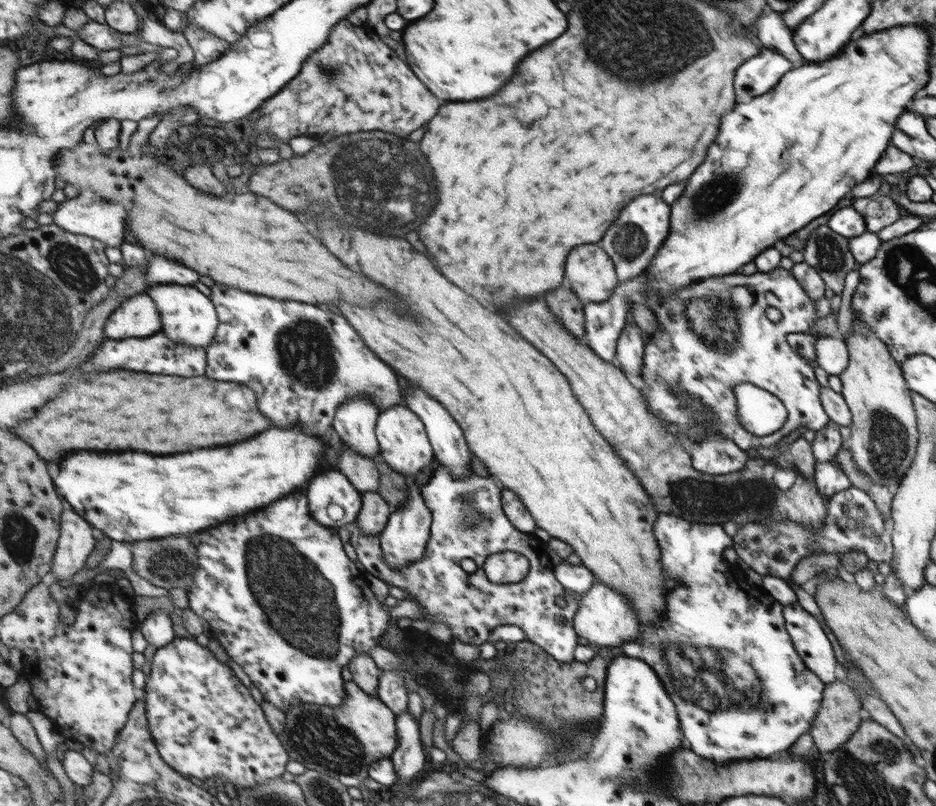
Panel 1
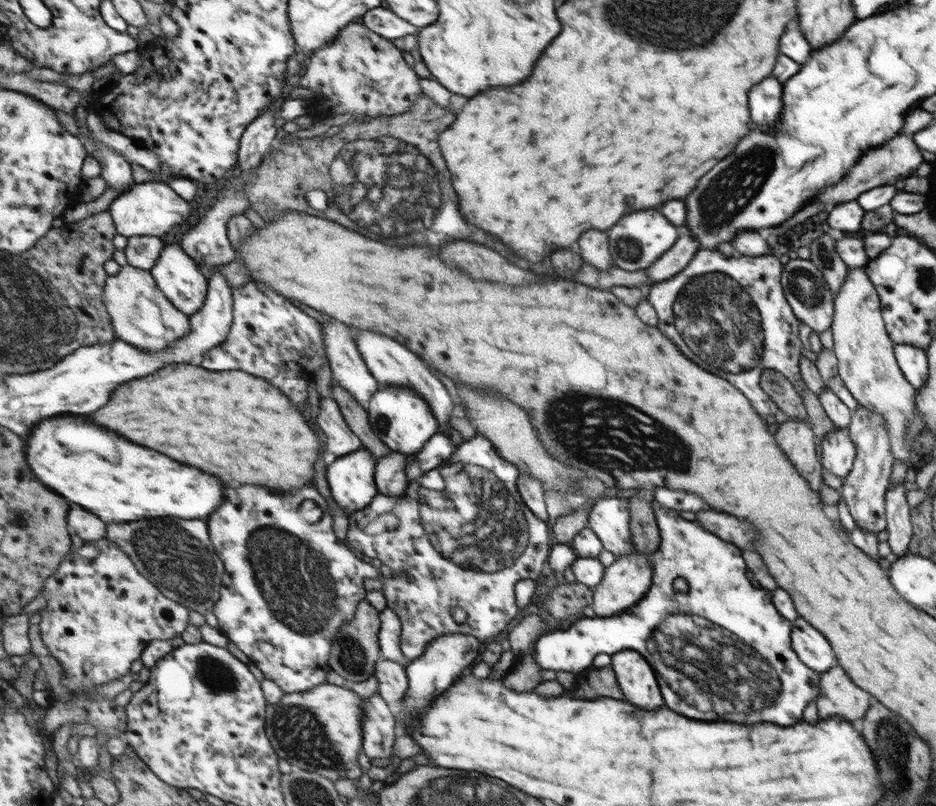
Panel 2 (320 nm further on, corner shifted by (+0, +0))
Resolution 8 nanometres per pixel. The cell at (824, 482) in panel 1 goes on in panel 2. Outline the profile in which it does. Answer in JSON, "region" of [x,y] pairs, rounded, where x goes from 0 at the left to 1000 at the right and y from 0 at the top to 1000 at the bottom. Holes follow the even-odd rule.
{"region":[[[892,530],[878,545],[879,577],[882,586],[902,593],[911,579],[915,566],[913,551],[910,548],[907,532]]]}

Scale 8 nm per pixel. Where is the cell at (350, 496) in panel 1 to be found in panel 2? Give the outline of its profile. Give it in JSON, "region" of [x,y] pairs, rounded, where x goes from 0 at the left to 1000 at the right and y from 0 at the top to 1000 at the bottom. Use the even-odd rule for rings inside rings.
{"region":[[[388,553],[384,560],[361,568],[353,578],[353,605],[360,624],[374,636],[393,629],[402,610],[404,571]]]}

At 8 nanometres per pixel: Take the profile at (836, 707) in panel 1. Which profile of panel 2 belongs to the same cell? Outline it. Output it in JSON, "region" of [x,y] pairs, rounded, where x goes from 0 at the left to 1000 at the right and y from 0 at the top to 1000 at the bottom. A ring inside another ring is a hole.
{"region":[[[891,826],[877,836],[876,861],[873,865],[876,891],[900,888],[904,893],[923,891],[929,876],[929,861],[910,849],[897,826]]]}

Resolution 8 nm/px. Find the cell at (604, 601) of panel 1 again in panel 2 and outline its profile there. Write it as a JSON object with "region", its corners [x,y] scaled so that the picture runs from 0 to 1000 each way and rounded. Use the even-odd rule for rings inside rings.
{"region":[[[677,686],[659,691],[654,701],[646,705],[643,720],[636,727],[631,753],[636,757],[637,766],[658,764],[677,753],[698,727],[698,715],[700,707],[691,689]]]}

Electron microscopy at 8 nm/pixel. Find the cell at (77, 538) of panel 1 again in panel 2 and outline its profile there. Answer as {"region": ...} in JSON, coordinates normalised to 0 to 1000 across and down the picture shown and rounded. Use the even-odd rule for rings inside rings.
{"region":[[[76,624],[75,650],[77,658],[90,670],[99,674],[115,666],[115,650],[87,625]]]}

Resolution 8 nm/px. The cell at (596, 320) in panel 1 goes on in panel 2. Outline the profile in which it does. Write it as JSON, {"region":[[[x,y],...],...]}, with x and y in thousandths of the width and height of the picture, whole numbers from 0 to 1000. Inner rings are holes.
{"region":[[[731,288],[724,301],[709,314],[705,323],[698,326],[698,330],[688,334],[690,342],[697,347],[697,354],[718,346],[737,328],[737,324],[747,310],[748,300],[741,298],[737,288]]]}

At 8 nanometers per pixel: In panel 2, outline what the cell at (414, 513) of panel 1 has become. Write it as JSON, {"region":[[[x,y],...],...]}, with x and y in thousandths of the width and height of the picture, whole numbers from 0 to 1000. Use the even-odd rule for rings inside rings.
{"region":[[[470,537],[451,556],[450,561],[446,561],[439,576],[436,576],[435,586],[437,598],[449,593],[451,588],[469,579],[476,569],[483,566],[486,560],[486,552],[483,550],[480,540]]]}

